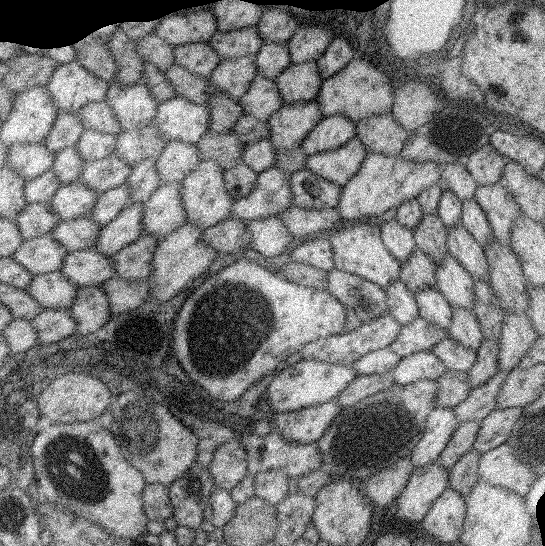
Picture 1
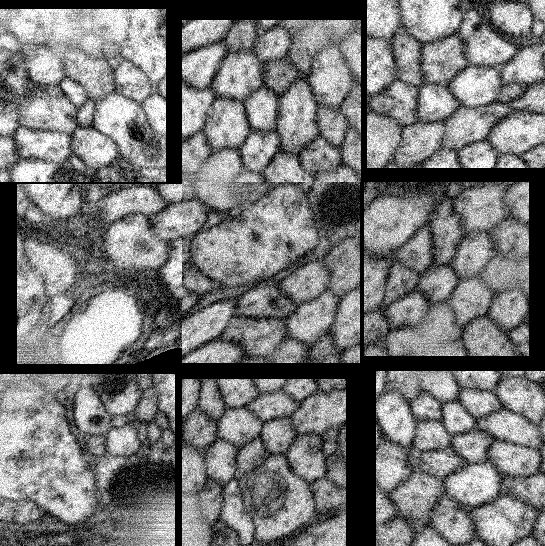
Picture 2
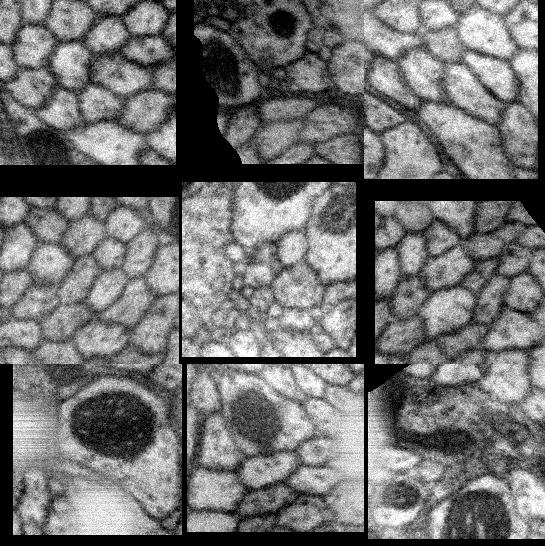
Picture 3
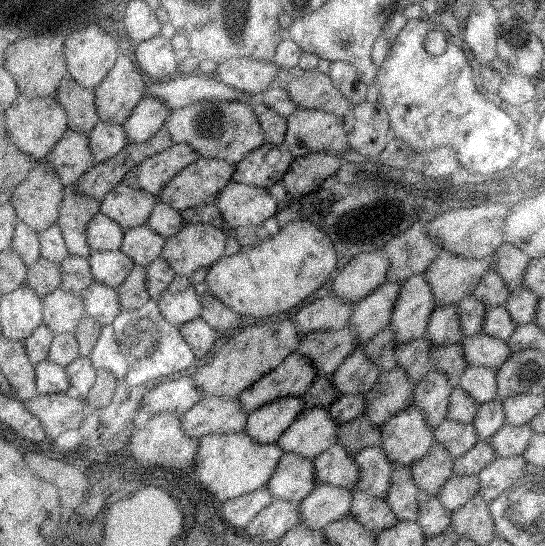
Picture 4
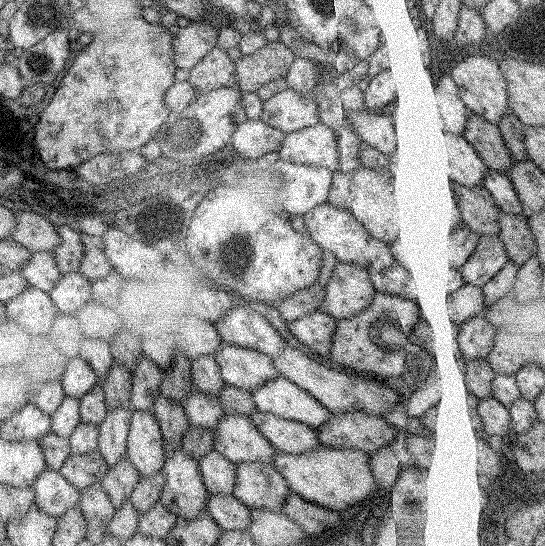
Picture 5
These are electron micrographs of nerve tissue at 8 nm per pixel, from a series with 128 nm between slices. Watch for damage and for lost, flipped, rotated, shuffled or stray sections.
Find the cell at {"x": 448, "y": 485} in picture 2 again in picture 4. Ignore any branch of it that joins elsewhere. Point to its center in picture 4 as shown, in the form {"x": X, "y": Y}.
{"x": 504, "y": 473}

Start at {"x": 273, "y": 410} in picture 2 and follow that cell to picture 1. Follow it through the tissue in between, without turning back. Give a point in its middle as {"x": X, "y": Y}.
{"x": 417, "y": 335}

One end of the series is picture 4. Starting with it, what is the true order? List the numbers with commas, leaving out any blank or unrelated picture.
4, 2, 5, 3, 1

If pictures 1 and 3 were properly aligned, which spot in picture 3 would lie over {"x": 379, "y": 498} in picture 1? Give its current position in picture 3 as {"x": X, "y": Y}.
{"x": 211, "y": 464}

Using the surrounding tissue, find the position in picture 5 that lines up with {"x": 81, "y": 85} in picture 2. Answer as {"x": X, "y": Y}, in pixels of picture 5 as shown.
{"x": 260, "y": 77}

